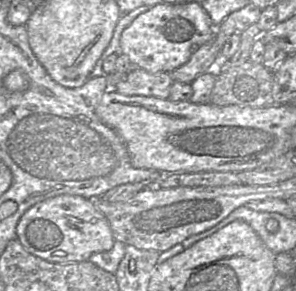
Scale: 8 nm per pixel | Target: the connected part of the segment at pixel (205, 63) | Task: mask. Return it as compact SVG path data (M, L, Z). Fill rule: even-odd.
M212 39L195 48L190 59L169 74L174 82L192 83L198 76L216 71L221 62L220 50L218 43Z

